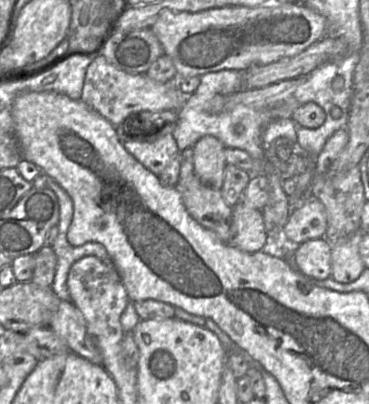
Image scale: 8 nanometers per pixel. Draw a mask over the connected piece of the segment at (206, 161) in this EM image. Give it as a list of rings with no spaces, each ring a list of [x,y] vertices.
[[[206,135],[193,146],[193,165],[195,175],[205,184],[220,190],[227,165],[225,146],[216,137]]]

